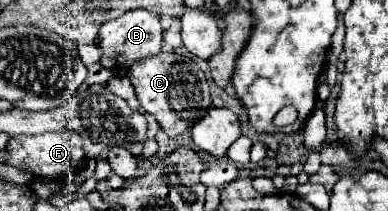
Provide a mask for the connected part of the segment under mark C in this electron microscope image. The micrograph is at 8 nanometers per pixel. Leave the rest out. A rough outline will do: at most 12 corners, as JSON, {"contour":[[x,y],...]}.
{"contour":[[176,52],[126,68],[144,112],[178,136],[212,106],[204,72]]}

